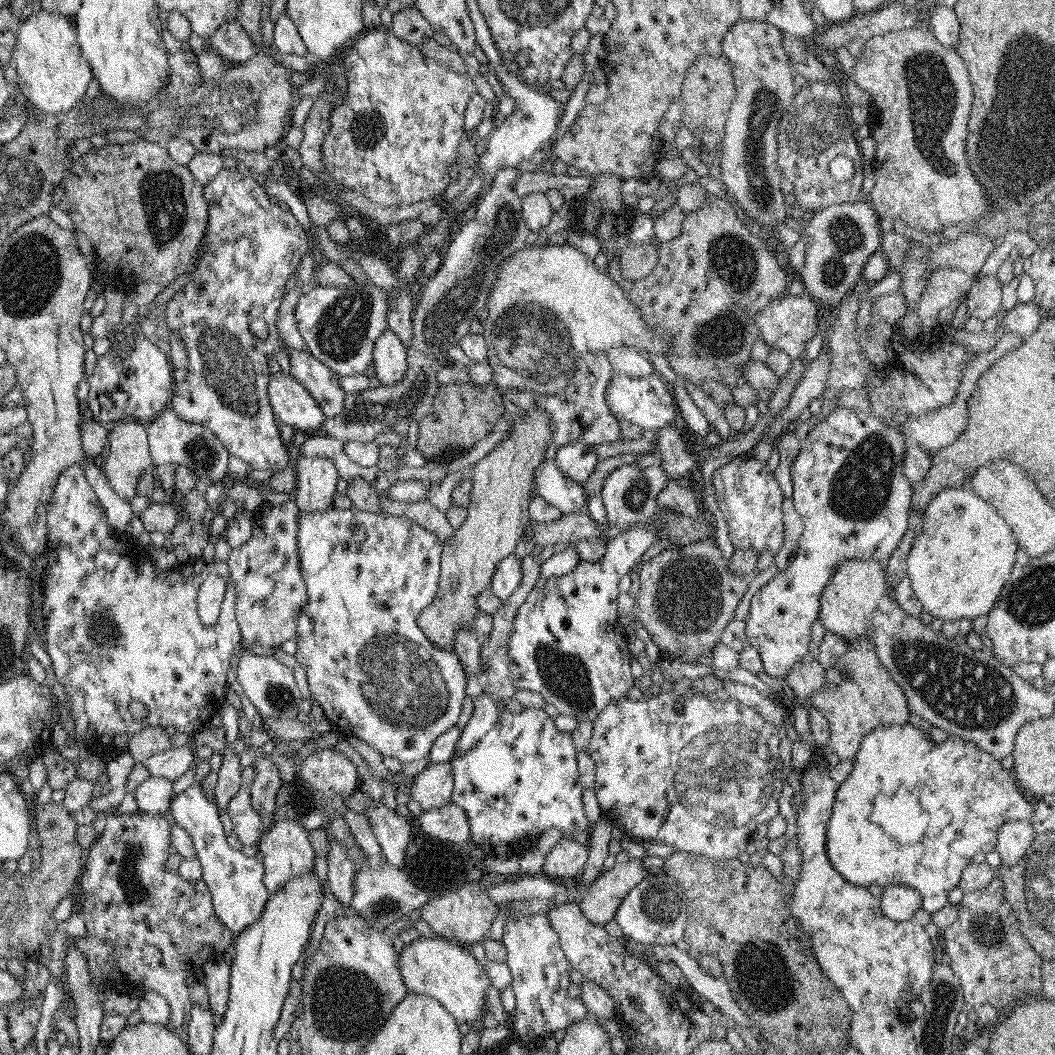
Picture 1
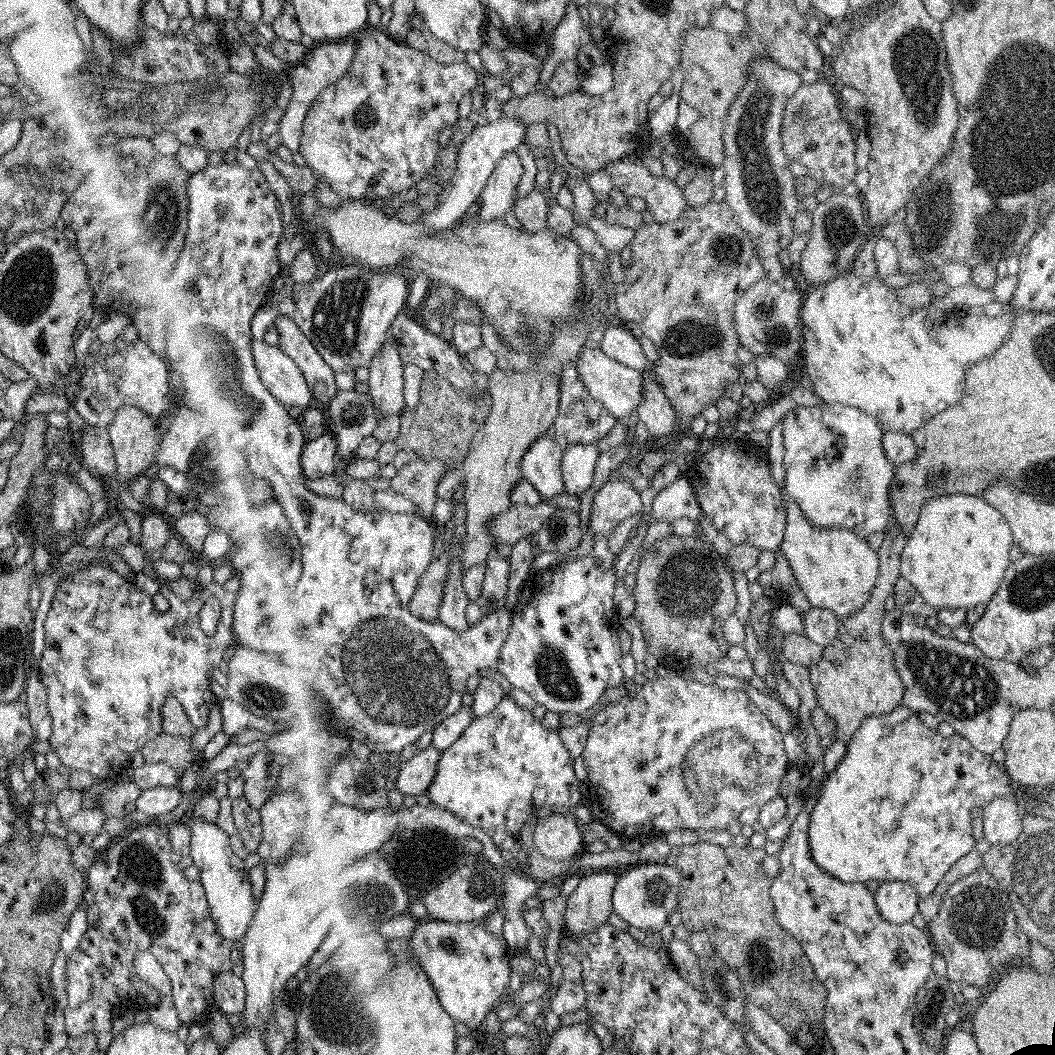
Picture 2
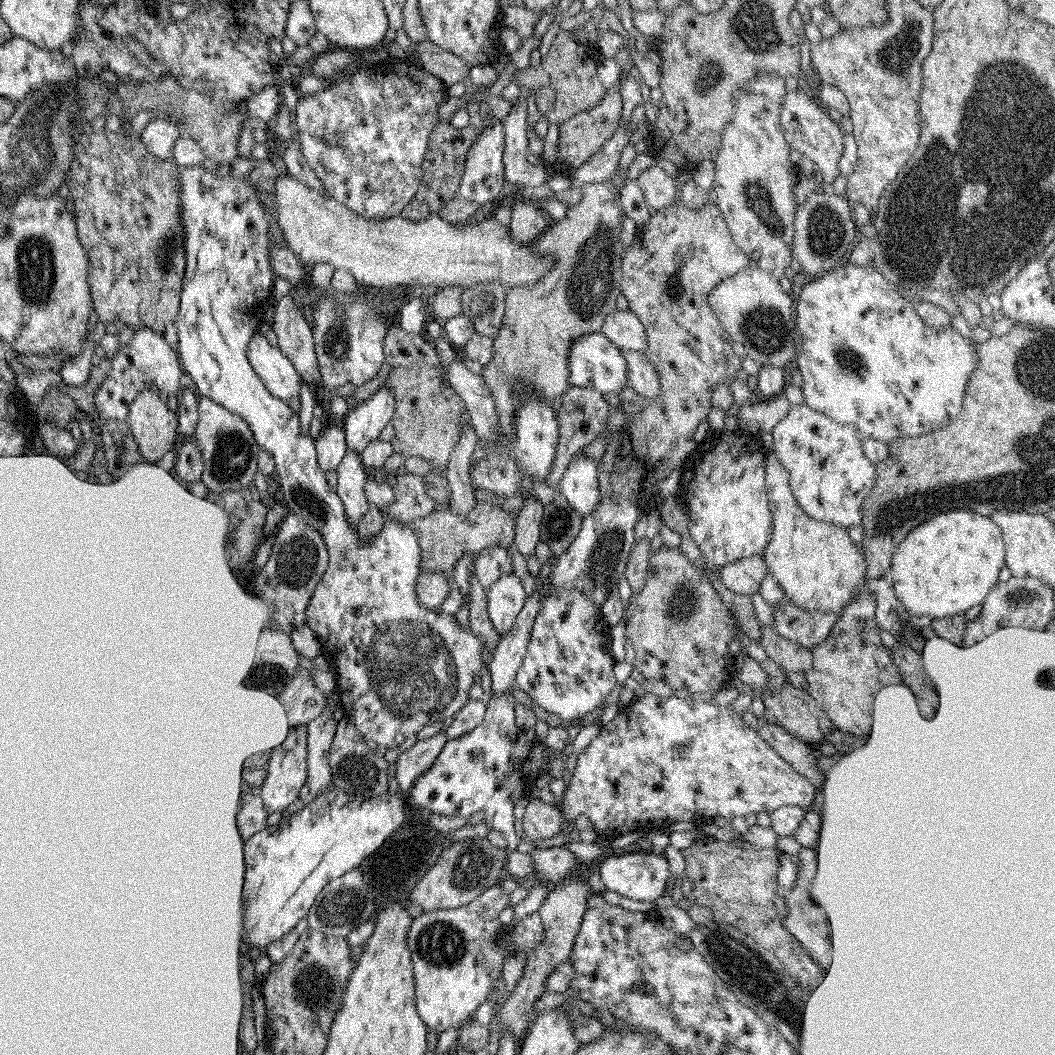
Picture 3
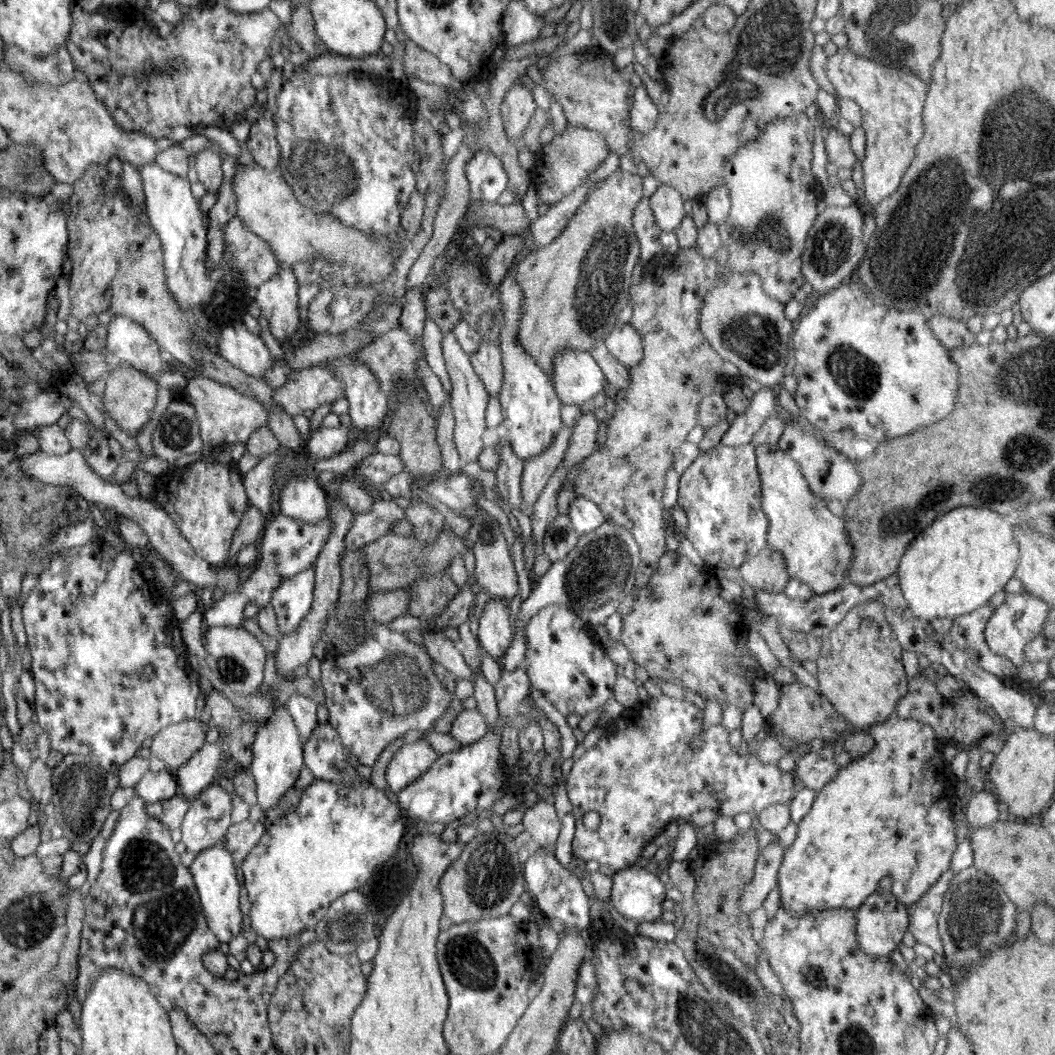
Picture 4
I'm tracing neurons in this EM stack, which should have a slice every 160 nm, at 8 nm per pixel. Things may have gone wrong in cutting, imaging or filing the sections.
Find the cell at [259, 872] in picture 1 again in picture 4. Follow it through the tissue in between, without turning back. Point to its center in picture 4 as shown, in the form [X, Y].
[218, 883]

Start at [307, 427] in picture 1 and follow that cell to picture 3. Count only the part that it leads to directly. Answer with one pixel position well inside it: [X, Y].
[278, 372]

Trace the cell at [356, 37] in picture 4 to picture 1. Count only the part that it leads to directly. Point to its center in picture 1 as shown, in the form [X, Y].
[329, 11]

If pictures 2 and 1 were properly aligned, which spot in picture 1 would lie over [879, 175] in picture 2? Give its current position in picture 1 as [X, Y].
[882, 185]

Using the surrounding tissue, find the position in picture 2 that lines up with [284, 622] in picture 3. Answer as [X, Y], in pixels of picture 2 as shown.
[265, 635]

